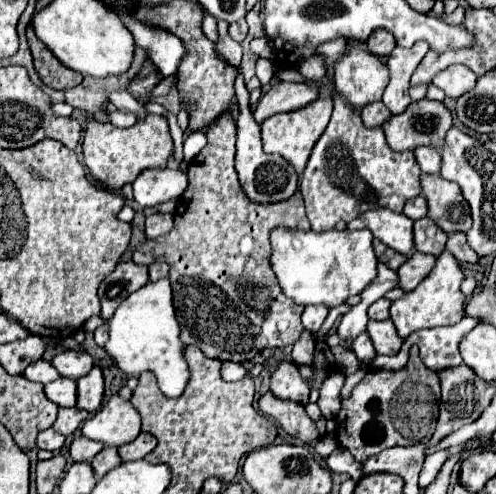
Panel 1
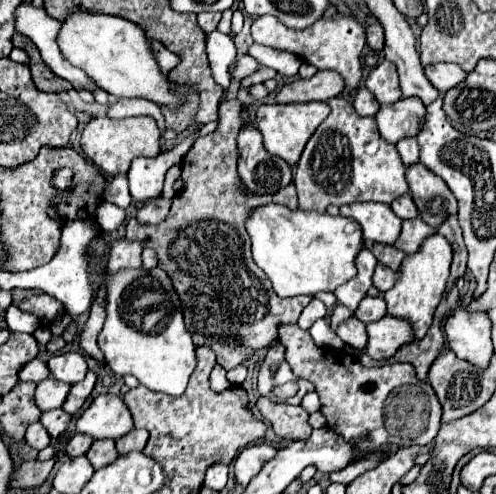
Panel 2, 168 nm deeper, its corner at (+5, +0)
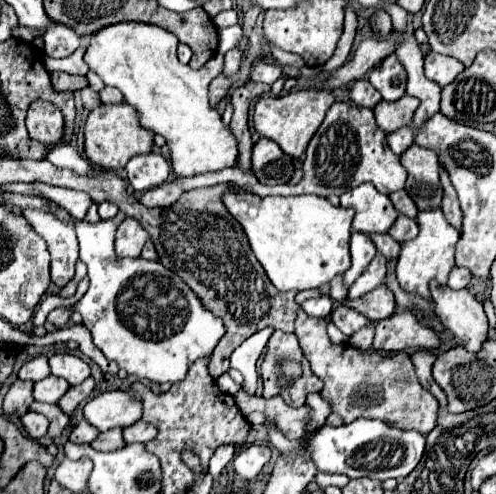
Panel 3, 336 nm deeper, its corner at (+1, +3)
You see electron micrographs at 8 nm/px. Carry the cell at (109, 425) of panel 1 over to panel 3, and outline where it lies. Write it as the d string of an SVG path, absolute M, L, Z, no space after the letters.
M105 391L83 407L85 419L99 431L127 427L141 419L141 401L125 391Z

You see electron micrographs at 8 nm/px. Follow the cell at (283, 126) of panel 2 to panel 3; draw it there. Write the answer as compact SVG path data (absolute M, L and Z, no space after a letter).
M323 89L293 91L293 93L283 95L283 97L265 97L265 99L259 99L255 103L255 113L253 113L255 131L261 137L267 137L267 139L275 141L293 159L299 159L305 153L309 139L319 129L319 123L323 121L327 109L333 103L335 103L333 91L323 91Z

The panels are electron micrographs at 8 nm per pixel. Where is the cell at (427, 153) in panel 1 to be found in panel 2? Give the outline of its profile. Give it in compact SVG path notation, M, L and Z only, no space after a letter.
M405 138L401 142L397 142L397 150L401 154L401 160L405 162L405 166L413 166L419 162L419 144L417 138Z

